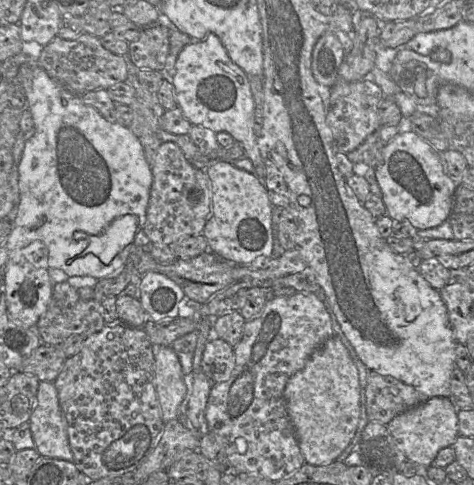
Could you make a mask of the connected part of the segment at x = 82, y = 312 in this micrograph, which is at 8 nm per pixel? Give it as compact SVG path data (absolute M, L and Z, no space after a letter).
M67 281L53 284L47 309L36 324L41 343L49 345L61 345L72 335L82 334L90 336L104 326L101 303L93 298L82 299L79 295L79 288L71 286Z

